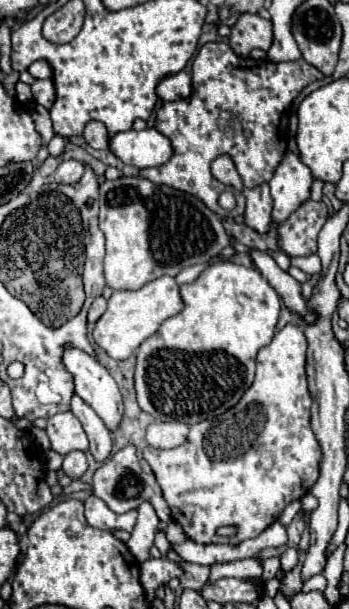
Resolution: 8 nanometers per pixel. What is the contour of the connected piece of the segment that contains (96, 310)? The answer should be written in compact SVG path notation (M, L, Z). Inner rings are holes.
M102 296L94 298L94 302L90 306L90 312L88 312L88 328L92 328L96 324L96 320L104 314L104 310L106 310L106 300Z

